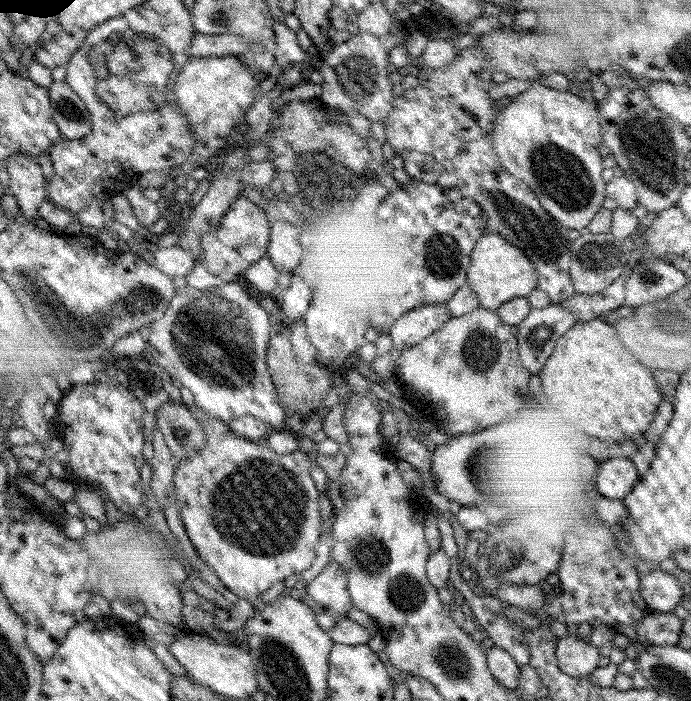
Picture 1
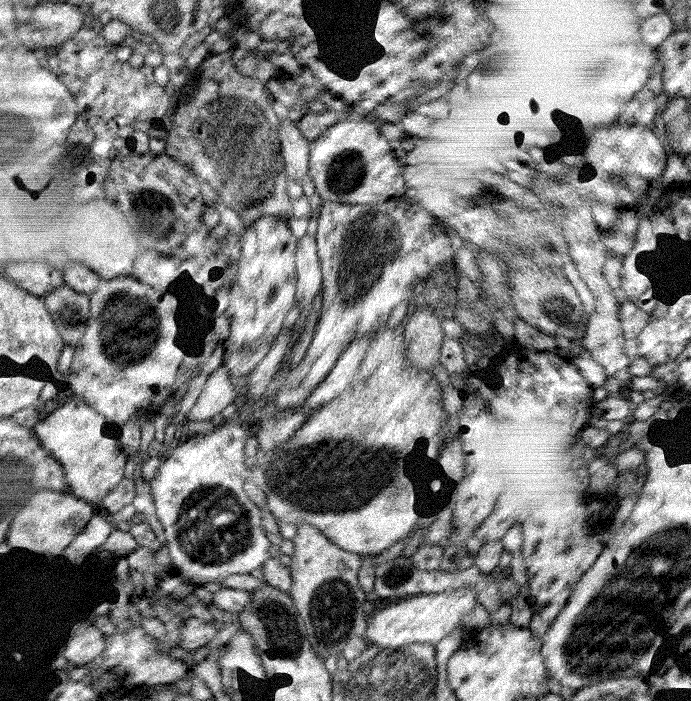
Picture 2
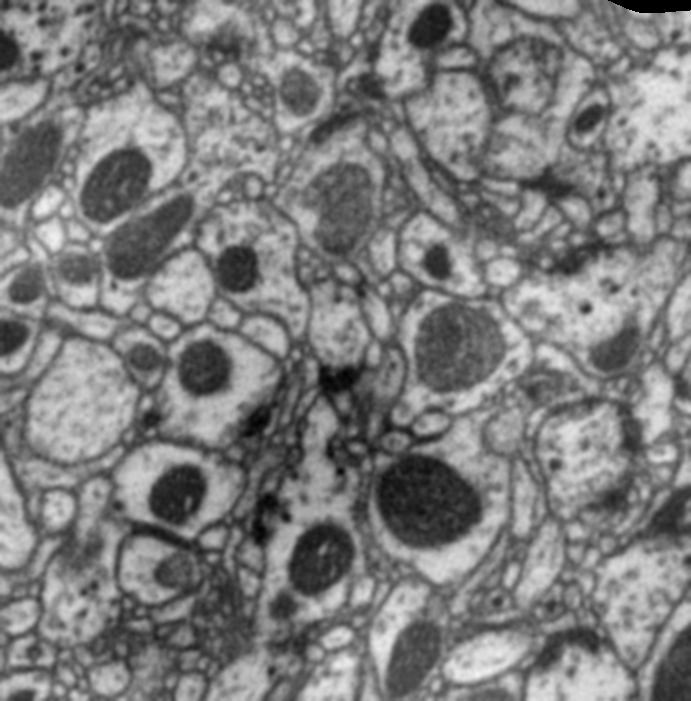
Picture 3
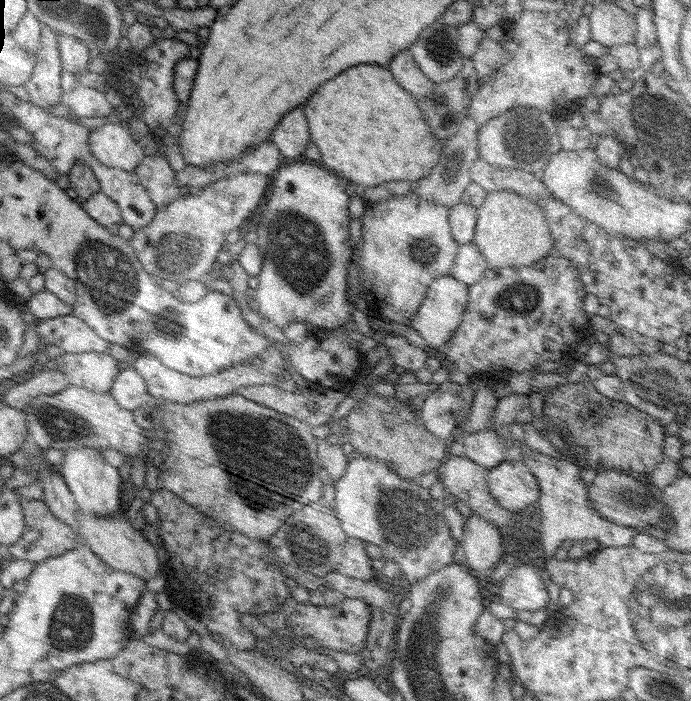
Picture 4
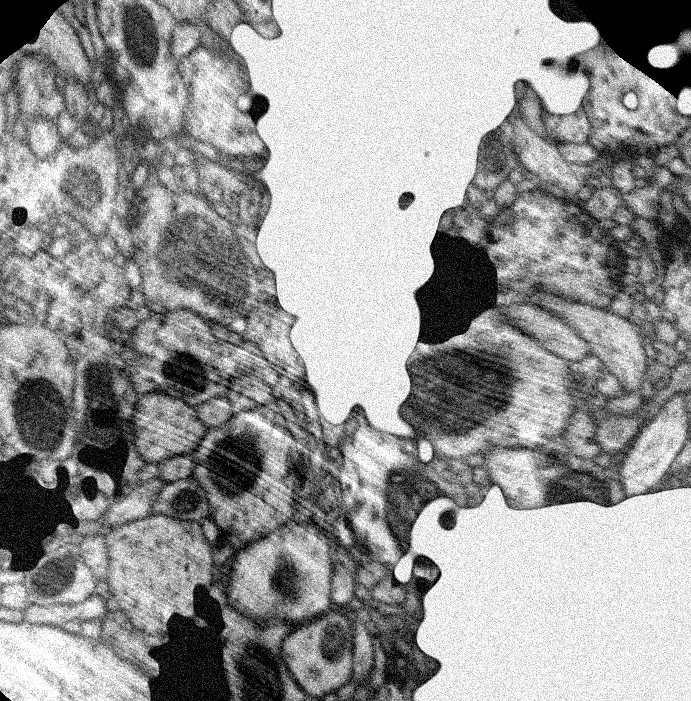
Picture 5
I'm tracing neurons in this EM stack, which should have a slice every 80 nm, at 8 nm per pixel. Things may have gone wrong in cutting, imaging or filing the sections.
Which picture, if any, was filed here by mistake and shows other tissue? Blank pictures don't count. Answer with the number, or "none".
none

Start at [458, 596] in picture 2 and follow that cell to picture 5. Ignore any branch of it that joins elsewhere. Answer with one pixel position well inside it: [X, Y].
[662, 438]

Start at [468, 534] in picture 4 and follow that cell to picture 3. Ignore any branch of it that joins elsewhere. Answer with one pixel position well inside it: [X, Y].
[504, 272]

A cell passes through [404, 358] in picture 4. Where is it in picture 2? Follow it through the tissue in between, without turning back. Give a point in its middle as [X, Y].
[135, 350]

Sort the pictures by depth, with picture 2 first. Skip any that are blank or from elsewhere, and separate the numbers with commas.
2, 5, 3, 1, 4

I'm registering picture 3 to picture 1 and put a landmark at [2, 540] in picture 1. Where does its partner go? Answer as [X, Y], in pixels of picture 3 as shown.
[680, 555]

